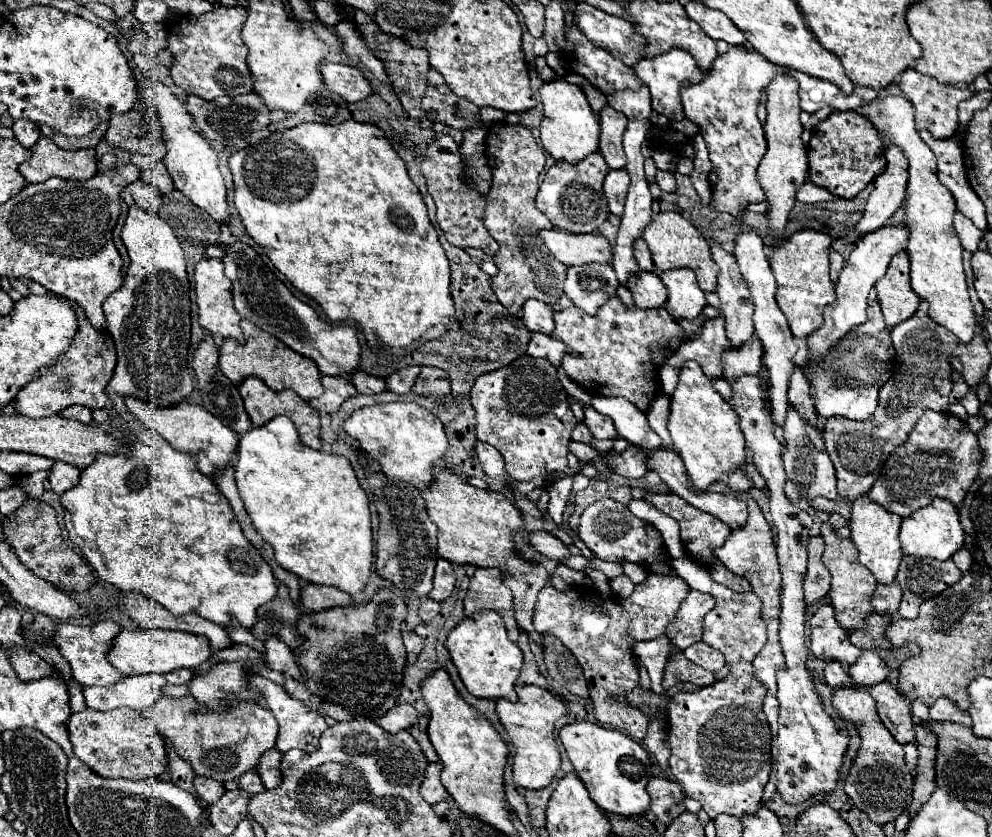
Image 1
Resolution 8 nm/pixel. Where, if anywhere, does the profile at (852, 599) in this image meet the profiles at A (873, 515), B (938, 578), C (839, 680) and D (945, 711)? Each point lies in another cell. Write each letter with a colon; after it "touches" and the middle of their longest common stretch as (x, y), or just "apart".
A: touches (861, 563)
B: apart
C: apart
D: apart

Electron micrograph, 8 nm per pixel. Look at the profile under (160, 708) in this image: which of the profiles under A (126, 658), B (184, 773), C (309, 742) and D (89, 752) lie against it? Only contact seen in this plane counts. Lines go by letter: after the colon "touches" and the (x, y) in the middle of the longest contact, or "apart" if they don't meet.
A: apart
B: touches (181, 758)
C: touches (275, 719)
D: touches (152, 727)

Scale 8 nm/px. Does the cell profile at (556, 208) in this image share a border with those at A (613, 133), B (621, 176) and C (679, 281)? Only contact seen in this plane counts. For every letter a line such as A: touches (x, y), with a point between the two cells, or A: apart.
A: touches (605, 159)
B: touches (604, 193)
C: apart

